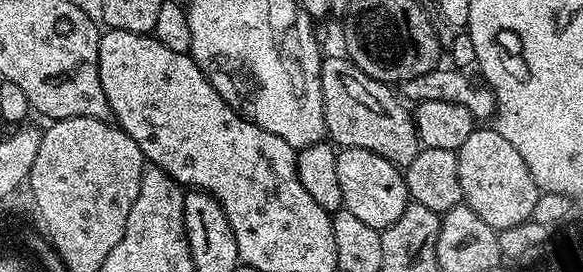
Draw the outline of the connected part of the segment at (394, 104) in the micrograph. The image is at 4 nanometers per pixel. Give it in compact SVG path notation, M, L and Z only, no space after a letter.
M344 54L322 58L321 92L328 138L338 148L371 149L371 153L379 153L379 157L387 157L387 161L404 169L408 163L415 161L422 145L417 136L414 112L398 98L395 91L393 96L393 91L390 84L367 77L367 73L354 67Z

